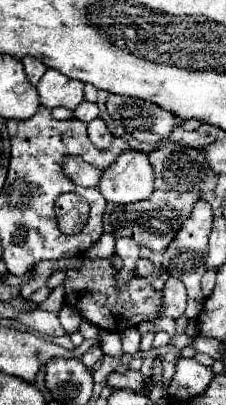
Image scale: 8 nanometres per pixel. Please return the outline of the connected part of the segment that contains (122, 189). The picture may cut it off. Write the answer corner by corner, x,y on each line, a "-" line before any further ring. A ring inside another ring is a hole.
126,148
106,170
98,190
106,202
128,204
150,198
154,192
154,168
144,152

